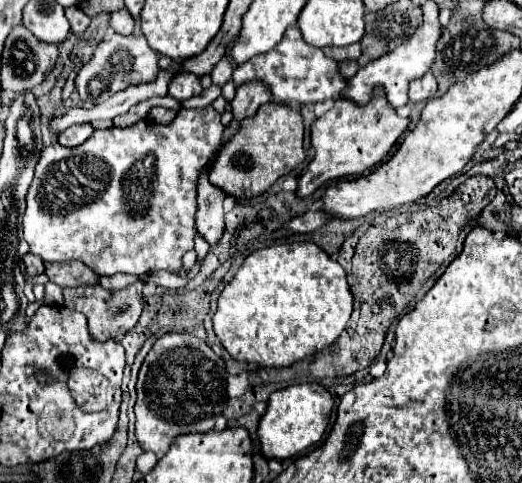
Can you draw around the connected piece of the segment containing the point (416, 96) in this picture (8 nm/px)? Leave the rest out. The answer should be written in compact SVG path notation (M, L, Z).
M431 72L423 74L421 78L417 78L415 82L409 84L409 100L411 102L423 102L429 100L437 94L437 80Z

